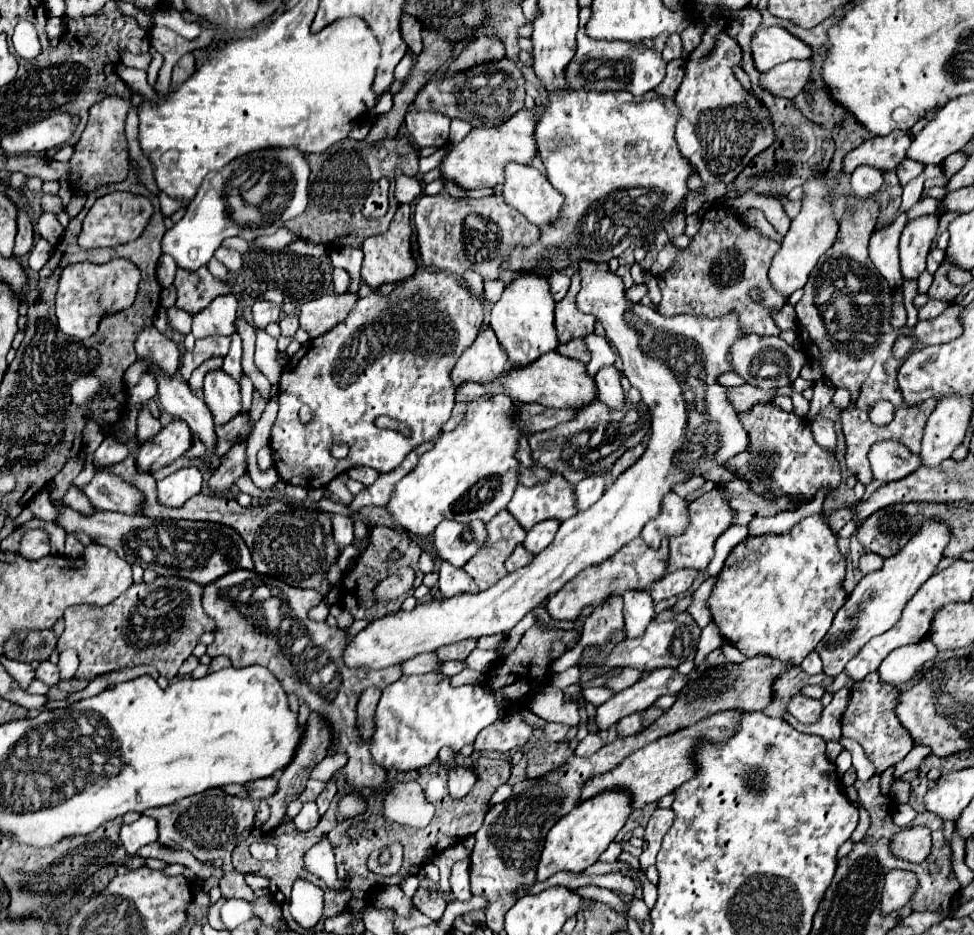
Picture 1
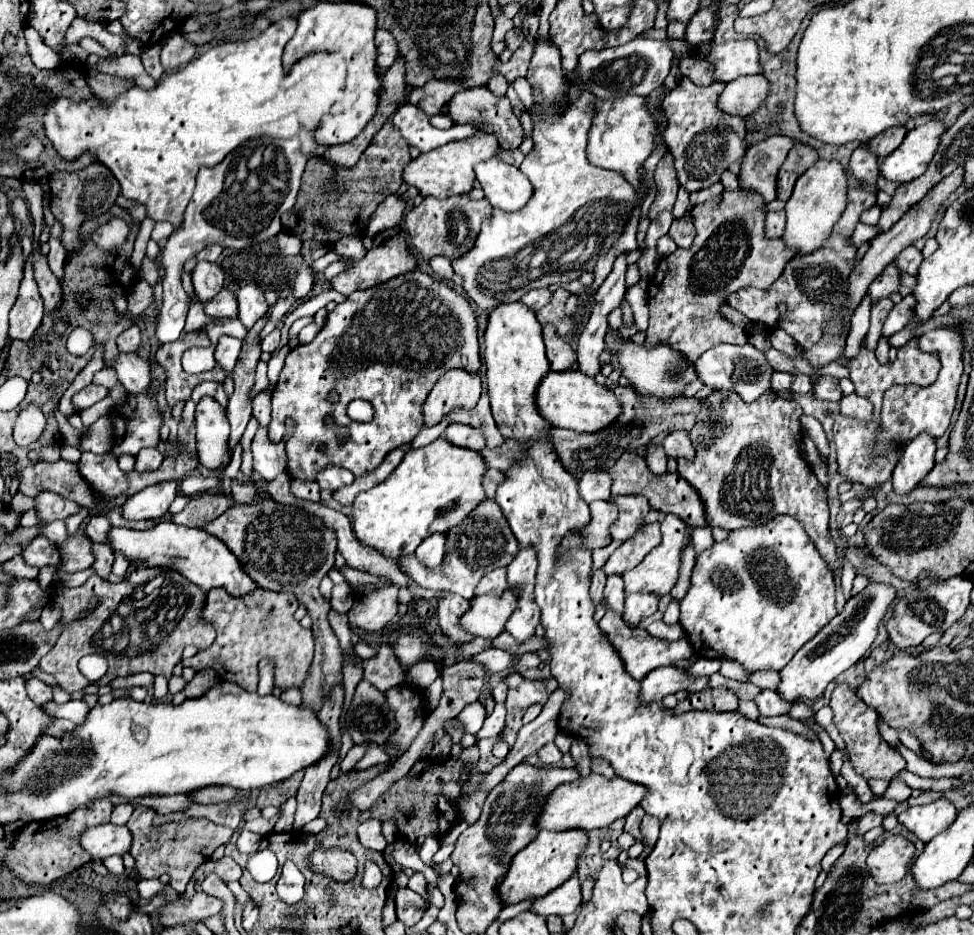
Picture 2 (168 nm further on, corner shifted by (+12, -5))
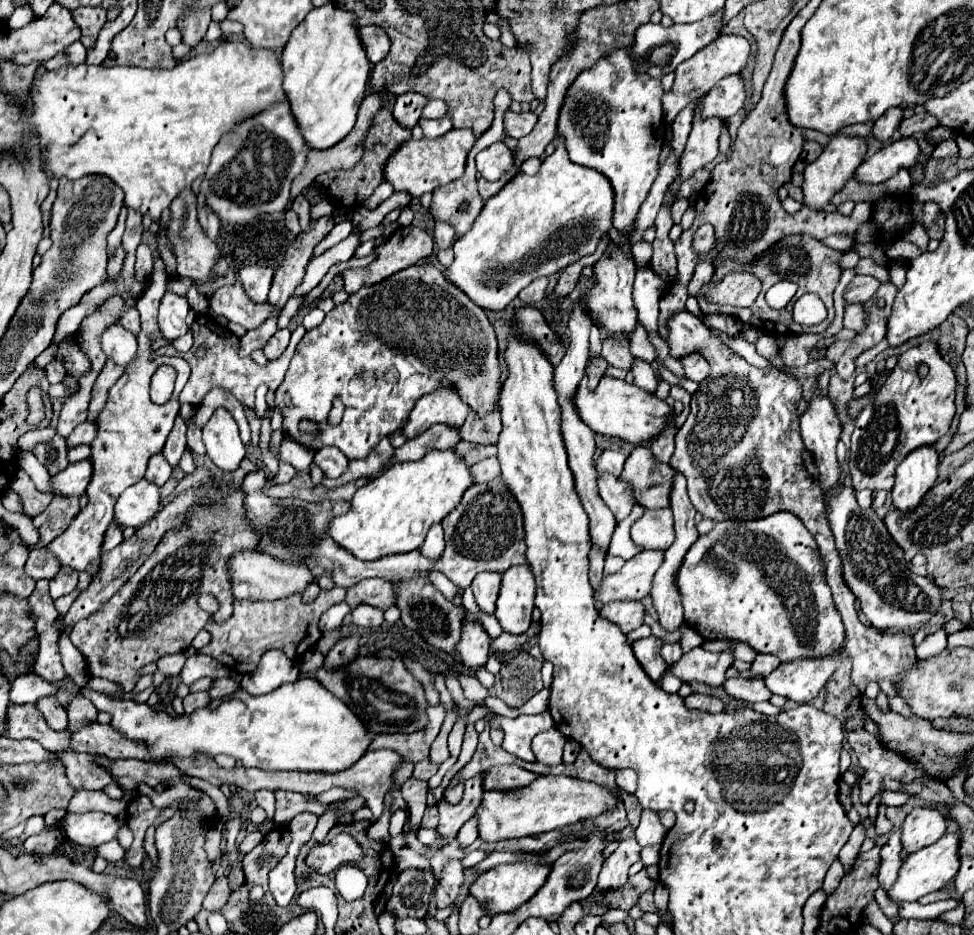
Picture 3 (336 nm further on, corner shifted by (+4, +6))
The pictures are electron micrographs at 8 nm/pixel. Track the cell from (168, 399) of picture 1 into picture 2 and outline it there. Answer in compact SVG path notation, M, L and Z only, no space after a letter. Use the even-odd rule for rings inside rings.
M119 353L113 369L127 393L143 393L149 385L149 363L137 353Z

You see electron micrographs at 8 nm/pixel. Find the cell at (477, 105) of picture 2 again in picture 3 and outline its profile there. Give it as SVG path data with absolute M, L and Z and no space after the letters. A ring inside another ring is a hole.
M505 110L503 114L503 124L505 124L505 132L513 138L523 138L527 136L535 124L537 124L537 114L535 112L511 112L511 110Z

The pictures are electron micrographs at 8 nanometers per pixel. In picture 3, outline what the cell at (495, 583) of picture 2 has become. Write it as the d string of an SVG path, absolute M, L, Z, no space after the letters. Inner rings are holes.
M481 572L475 576L471 588L475 594L475 600L483 612L495 612L495 602L501 588L501 572Z

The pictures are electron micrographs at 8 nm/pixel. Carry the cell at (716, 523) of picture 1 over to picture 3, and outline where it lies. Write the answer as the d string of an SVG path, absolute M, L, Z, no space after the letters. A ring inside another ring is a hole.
M663 550L639 552L625 562L621 572L605 576L601 588L595 592L597 602L607 604L613 600L641 600L651 594L653 578L665 560Z

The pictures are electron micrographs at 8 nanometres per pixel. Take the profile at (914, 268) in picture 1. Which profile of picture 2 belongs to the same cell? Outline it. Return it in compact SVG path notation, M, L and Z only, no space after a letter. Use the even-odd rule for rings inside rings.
M895 263L887 265L887 269L869 285L867 289L867 295L871 299L871 305L877 303L877 299L883 299L883 297L889 297L891 293L897 293L899 289L899 269L895 267Z

